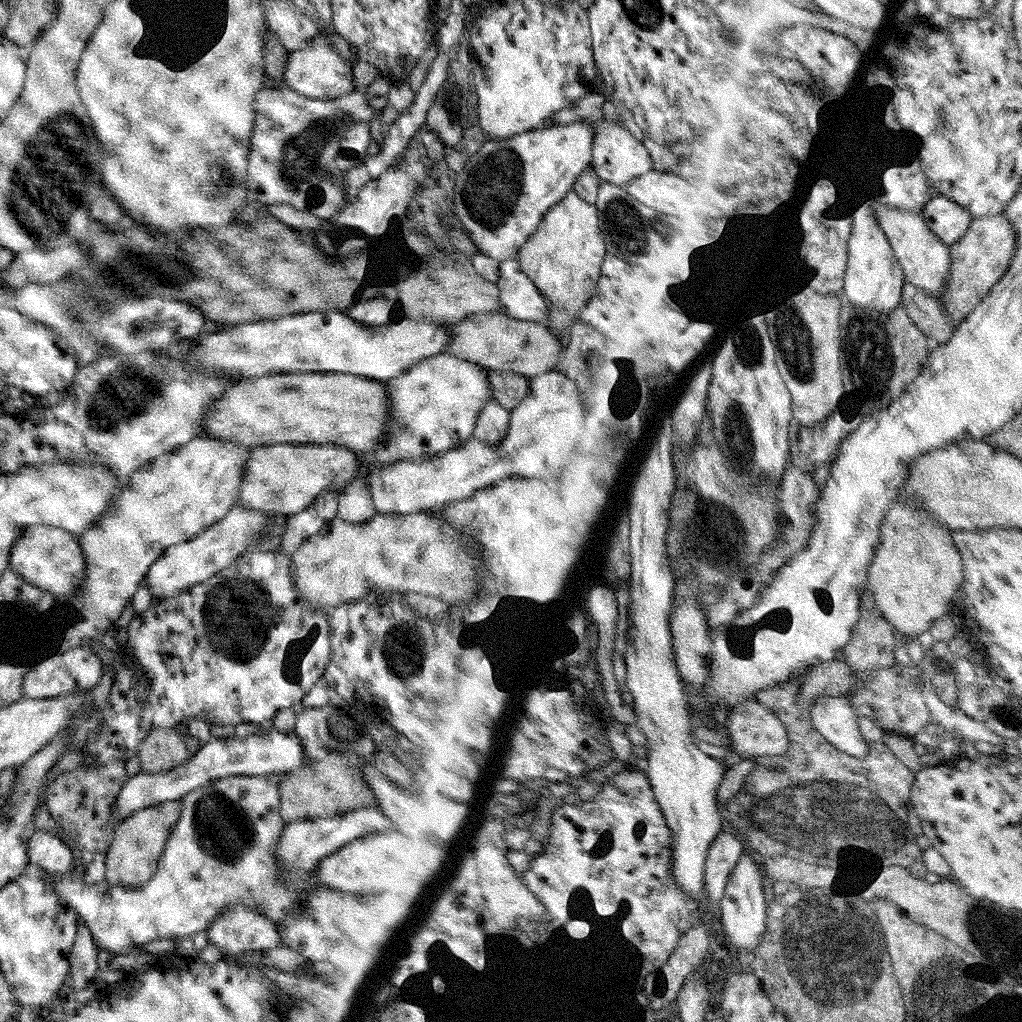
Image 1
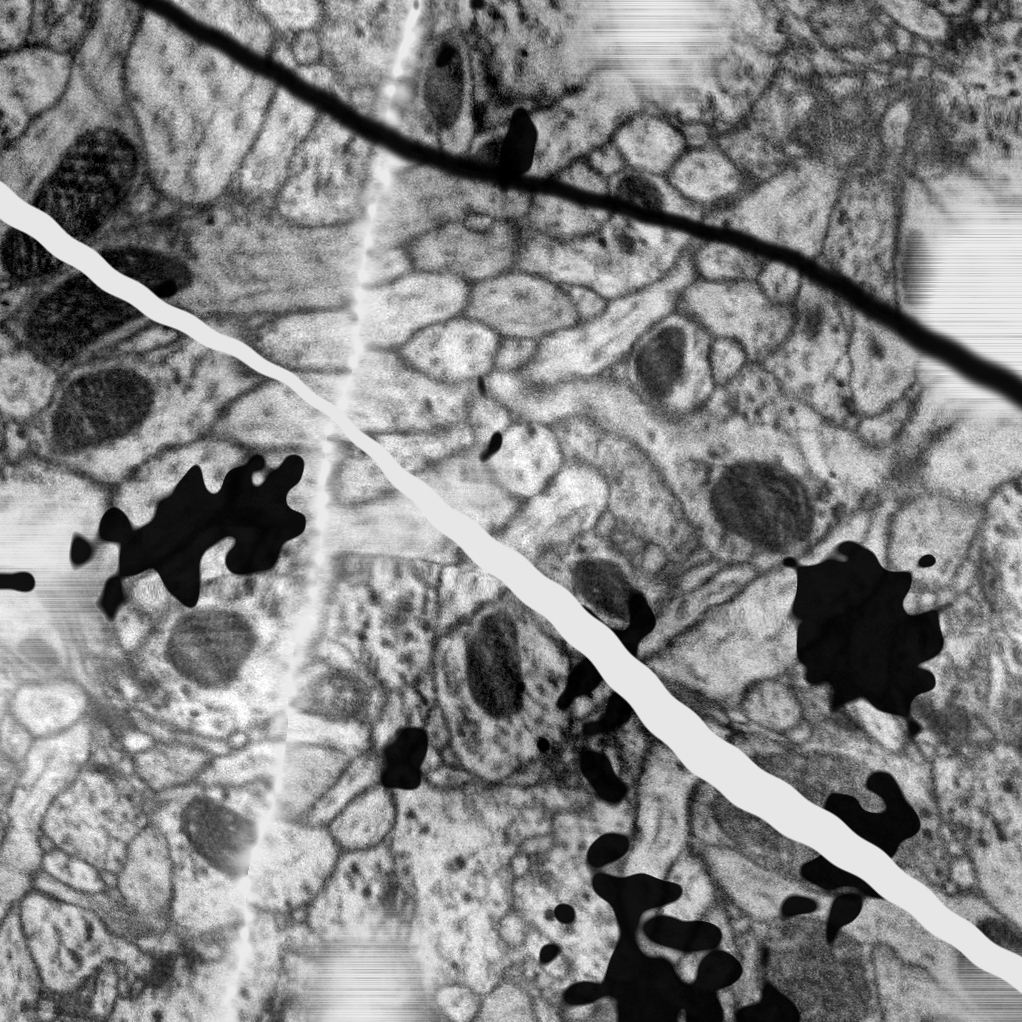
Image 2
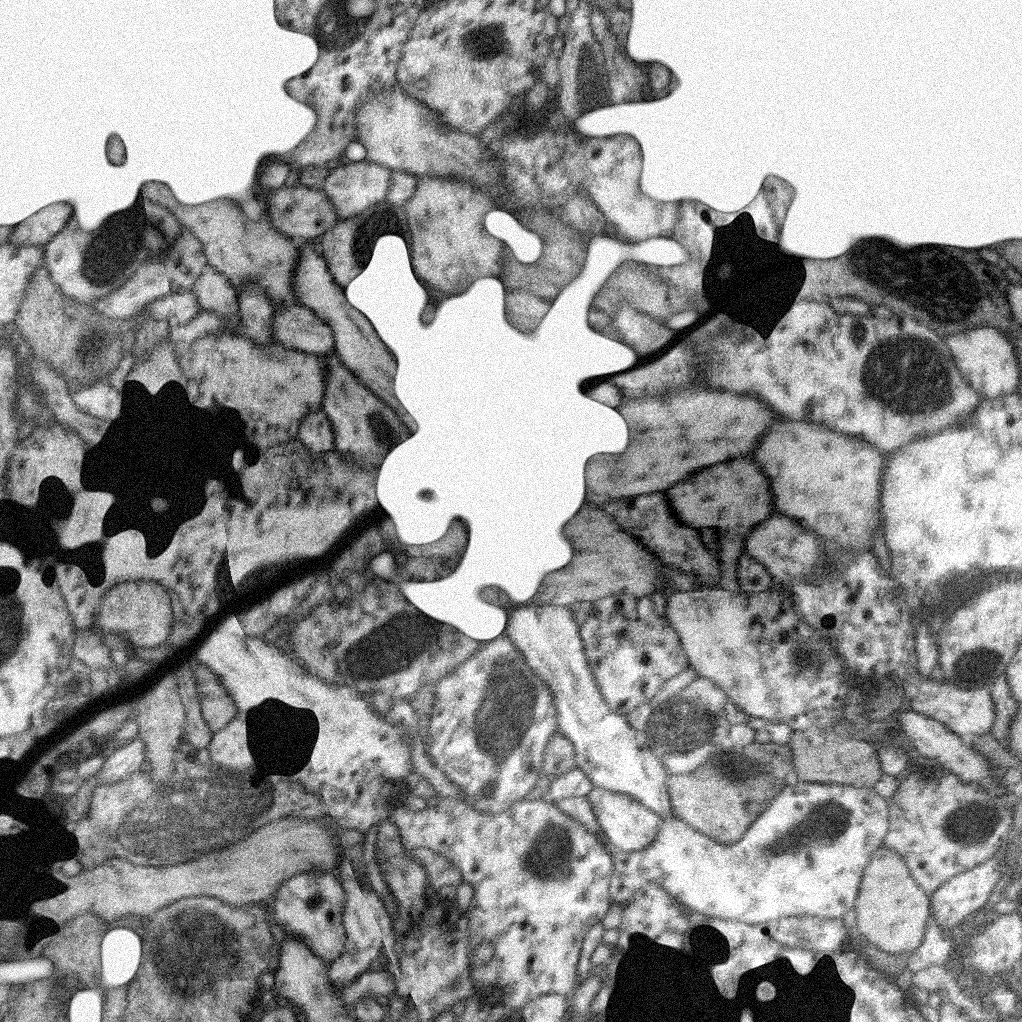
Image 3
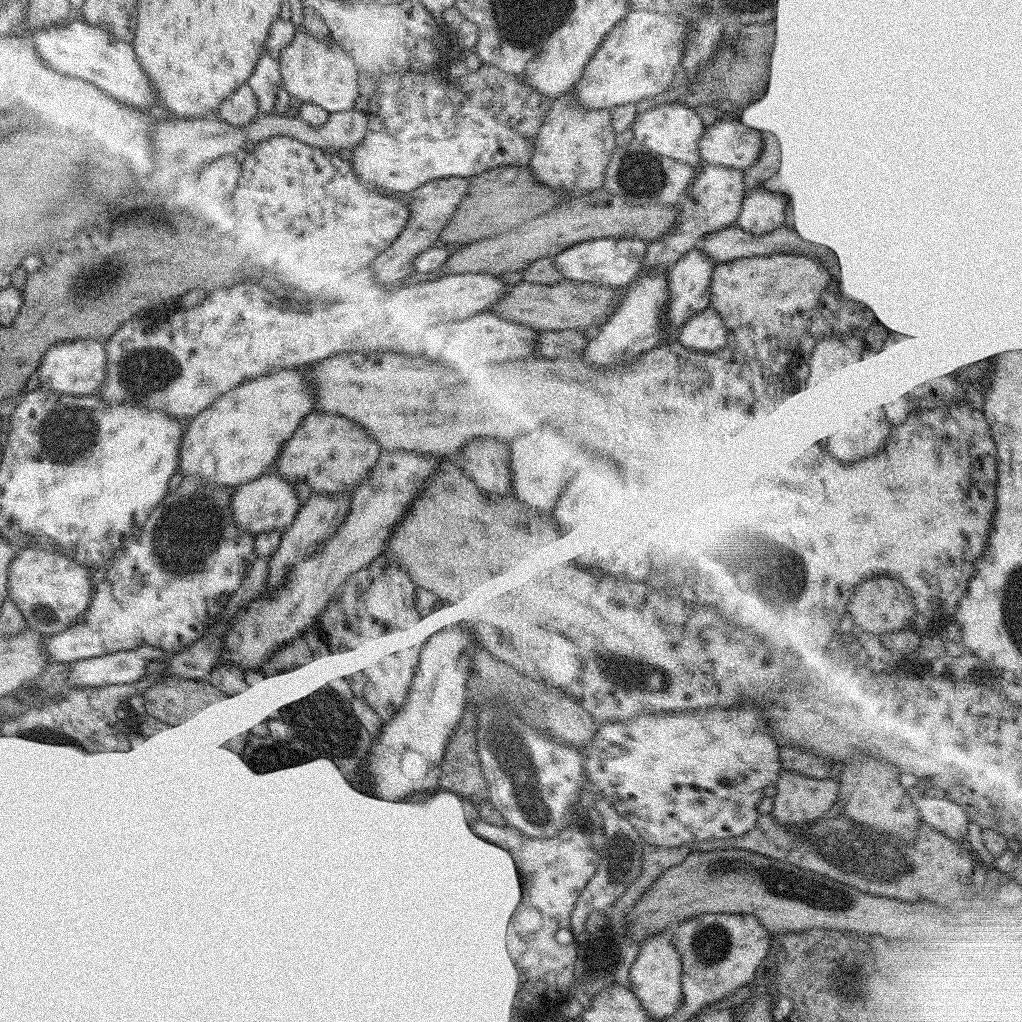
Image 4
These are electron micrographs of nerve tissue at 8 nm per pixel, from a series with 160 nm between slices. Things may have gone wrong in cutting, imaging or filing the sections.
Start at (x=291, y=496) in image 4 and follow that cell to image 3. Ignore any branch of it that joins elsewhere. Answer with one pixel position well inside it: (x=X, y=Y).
(x=788, y=552)

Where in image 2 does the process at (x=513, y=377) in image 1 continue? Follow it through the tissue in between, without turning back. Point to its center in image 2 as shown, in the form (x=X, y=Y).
(x=515, y=353)

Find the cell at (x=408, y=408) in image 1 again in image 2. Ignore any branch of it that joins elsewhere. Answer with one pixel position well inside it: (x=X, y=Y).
(x=456, y=352)

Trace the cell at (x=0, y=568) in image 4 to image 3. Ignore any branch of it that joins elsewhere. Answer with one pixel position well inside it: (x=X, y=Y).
(x=1017, y=672)

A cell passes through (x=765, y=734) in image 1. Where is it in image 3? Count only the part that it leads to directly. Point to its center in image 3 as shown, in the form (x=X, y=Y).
(x=233, y=749)

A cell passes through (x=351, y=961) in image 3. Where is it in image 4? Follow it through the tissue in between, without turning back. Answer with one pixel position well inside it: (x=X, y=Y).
(x=656, y=973)

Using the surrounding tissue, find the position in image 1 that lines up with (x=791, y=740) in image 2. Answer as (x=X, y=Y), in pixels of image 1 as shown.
(x=781, y=772)

